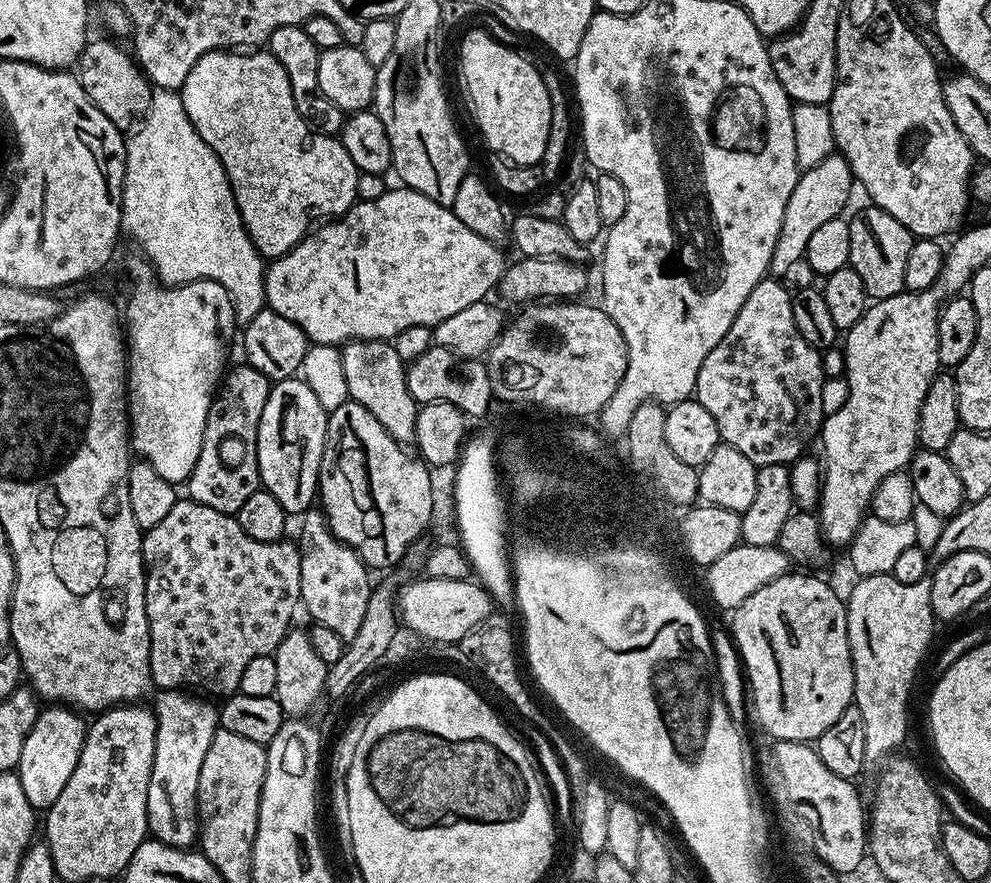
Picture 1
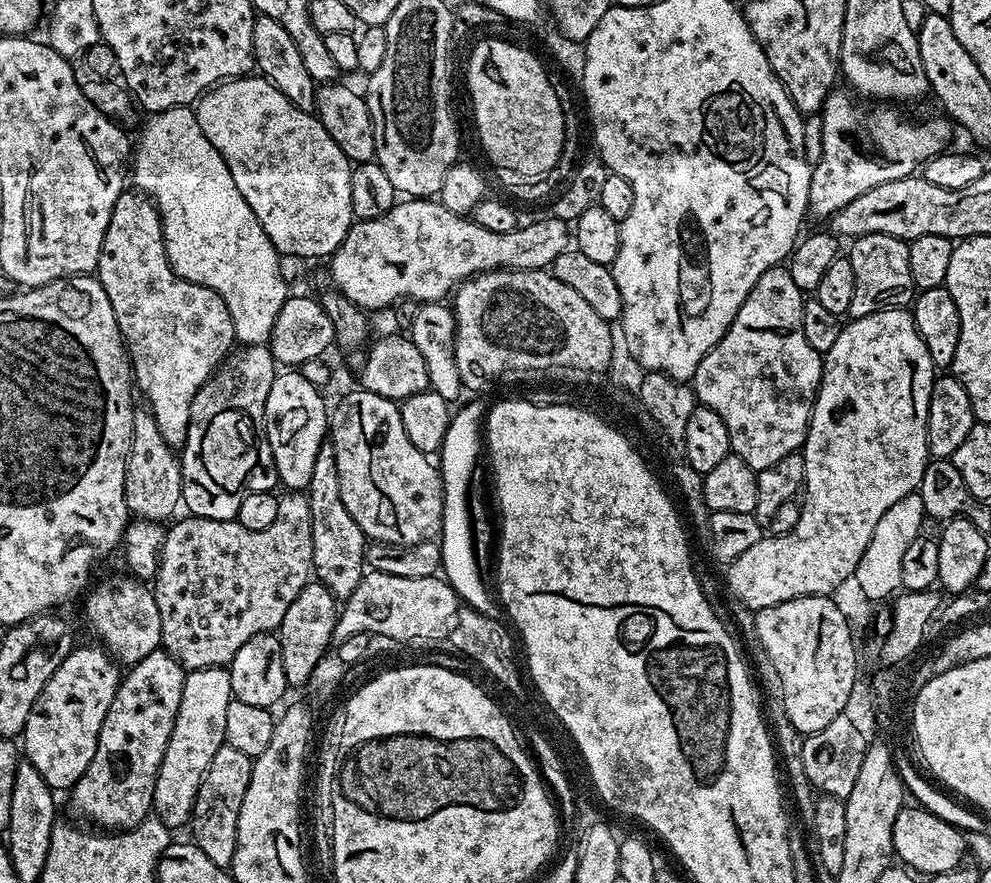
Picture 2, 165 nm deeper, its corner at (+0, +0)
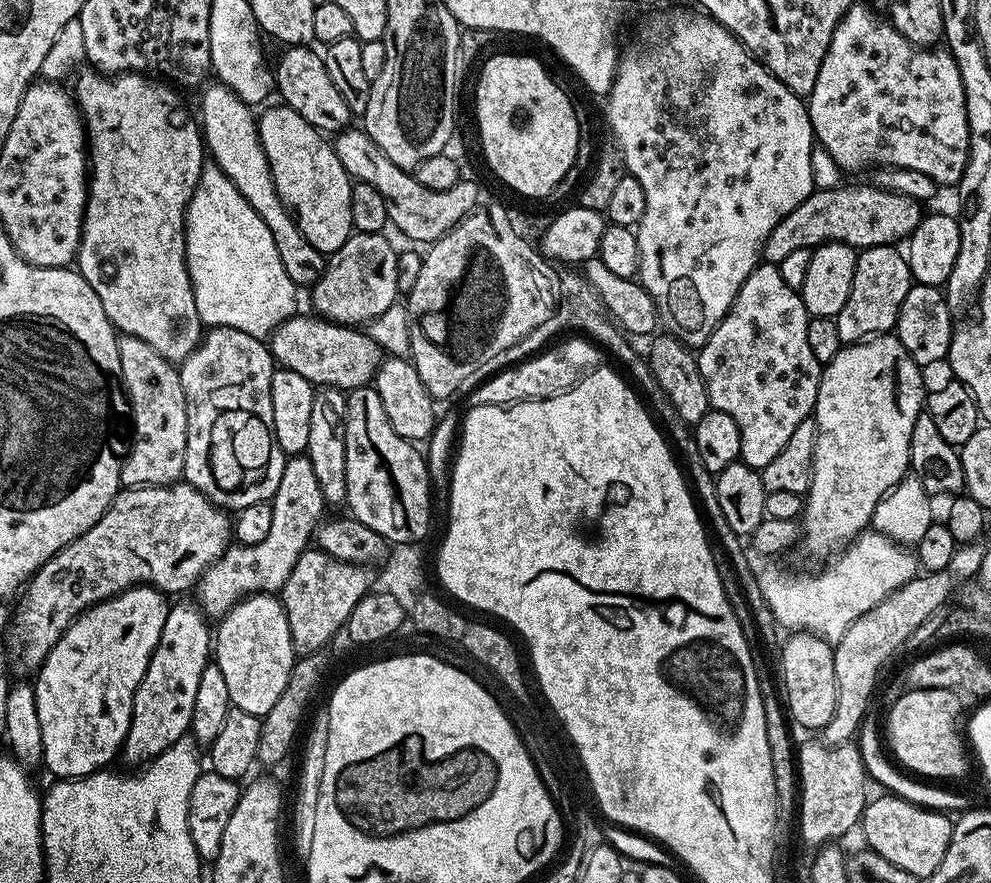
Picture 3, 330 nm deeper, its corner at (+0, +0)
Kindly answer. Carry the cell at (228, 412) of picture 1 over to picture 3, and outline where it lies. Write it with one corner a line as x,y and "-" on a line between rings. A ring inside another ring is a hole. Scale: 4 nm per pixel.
209,327
200,345
179,365
182,390
186,394
186,418
190,421
183,479
225,510
271,501
284,473
286,457
274,434
274,410
270,402
274,361
269,345
260,339
259,335
251,336
242,330

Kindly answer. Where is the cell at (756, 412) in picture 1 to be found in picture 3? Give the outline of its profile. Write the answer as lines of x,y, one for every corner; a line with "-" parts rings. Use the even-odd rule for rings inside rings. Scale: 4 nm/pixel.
761,262
750,278
742,282
742,290
738,290
732,309
722,318
714,334
698,349
696,361
706,382
709,405
715,411
730,414
730,418
738,422
738,434
742,438
740,460
751,468
759,470
770,466
782,446
794,435
794,429
815,413
822,365
814,358
806,339
809,319
804,299
797,289
786,286
779,267

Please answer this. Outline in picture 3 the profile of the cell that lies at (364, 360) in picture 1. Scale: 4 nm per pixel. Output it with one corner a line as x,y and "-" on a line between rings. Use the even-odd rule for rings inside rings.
219,82
209,83
200,94
198,123
202,129
204,146
211,163
217,164
226,173
230,182
238,186
238,194
242,194
242,198
246,198
246,202
254,206
258,218
266,222
270,235
274,238
274,246
278,249
278,258
282,261
286,274
290,274
290,282
294,282
297,286
315,284
324,270
325,253
314,250
314,246
310,246
306,234
298,230
296,219
292,217
282,198
278,198
272,171
262,150
260,129
253,109
244,104
242,98
238,98
238,94
234,94
225,84

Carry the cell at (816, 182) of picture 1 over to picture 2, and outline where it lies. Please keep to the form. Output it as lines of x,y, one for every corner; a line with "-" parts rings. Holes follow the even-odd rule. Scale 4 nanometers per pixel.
834,90
826,98
824,107
819,113
822,120
822,152
821,158
816,164
812,165
812,177
810,178
810,194
808,195
808,216
824,216
824,218
831,217
833,212
842,210
842,206
846,206
850,202
854,202
854,198
858,198
858,194
866,194
866,190
870,190
874,186
882,186
882,182
890,182
898,178
906,178
913,175
931,156
936,156
939,152
949,151
952,140
952,131
954,125
947,116
937,114
937,116
928,116
925,120
907,120
902,113
899,112
899,107
893,106
888,102
861,102
855,95
849,94
847,91

